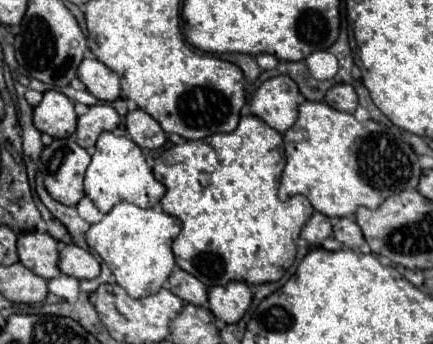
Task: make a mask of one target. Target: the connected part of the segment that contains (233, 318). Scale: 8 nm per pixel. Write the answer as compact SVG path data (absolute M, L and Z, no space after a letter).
M230 282L226 286L216 286L208 294L208 306L212 314L226 324L236 324L248 310L252 300L252 290L244 282Z

